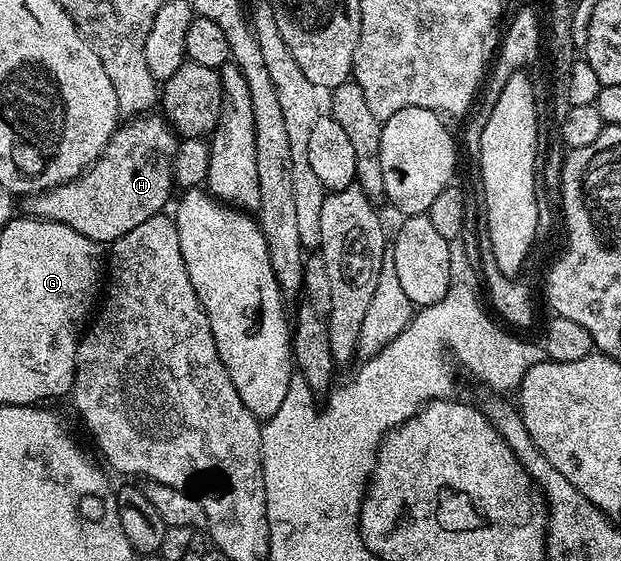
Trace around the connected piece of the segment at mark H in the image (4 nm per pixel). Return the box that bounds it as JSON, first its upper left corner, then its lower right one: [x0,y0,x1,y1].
[22,114,177,246]

